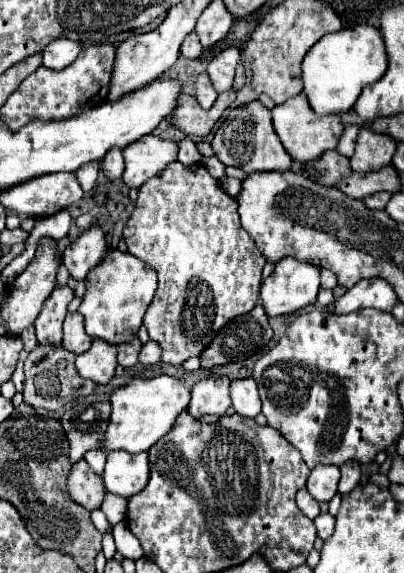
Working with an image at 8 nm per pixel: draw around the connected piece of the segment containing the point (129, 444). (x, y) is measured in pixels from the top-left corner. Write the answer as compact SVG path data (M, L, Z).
M158 375L152 379L132 379L128 385L114 391L110 397L112 417L104 437L104 449L124 449L128 453L148 451L166 431L172 429L178 413L188 409L190 389L186 389L176 377Z

